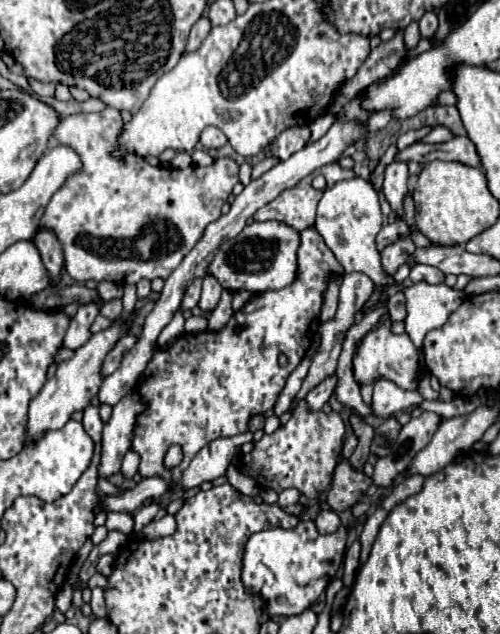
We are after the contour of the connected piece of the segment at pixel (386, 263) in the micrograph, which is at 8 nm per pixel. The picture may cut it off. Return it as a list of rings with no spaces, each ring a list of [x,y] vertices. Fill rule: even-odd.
[[[404,238],[404,240],[398,240],[396,244],[392,246],[386,246],[380,256],[382,256],[382,268],[388,276],[394,276],[394,272],[406,264],[408,260],[408,254],[412,254],[412,250],[416,250],[414,242],[410,238]]]

